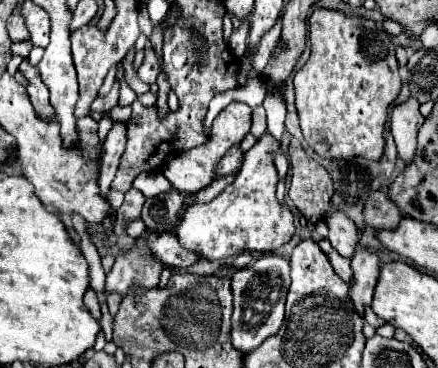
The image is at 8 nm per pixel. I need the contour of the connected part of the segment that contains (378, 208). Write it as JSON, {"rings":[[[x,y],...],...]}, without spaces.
{"rings":[[[377,190],[371,192],[367,198],[363,206],[363,218],[365,224],[371,228],[395,228],[397,220],[401,218],[401,212],[397,206],[393,206],[385,192]]]}

